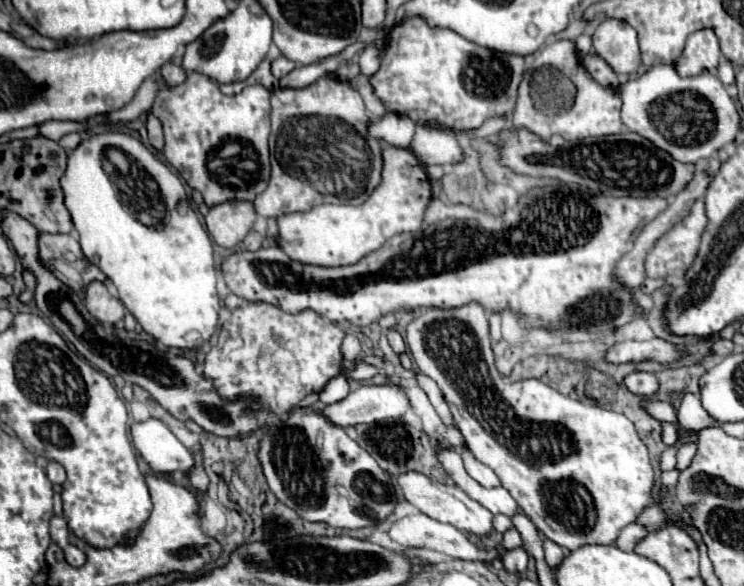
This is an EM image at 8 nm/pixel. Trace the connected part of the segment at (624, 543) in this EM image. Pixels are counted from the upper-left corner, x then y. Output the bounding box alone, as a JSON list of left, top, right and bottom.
[617,523,647,553]

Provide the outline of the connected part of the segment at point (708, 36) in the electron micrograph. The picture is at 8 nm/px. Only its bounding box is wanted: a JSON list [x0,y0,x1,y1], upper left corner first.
[675,29,721,77]

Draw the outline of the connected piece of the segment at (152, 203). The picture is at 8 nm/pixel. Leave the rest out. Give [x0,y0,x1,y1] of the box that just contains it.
[61,133,219,349]

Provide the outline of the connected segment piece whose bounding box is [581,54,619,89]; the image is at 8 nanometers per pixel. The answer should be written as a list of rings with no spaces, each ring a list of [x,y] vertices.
[[[588,54],[585,58],[582,58],[581,62],[585,69],[587,69],[587,73],[589,73],[599,85],[611,87],[611,89],[617,89],[617,87],[619,87],[619,81],[617,81],[615,71],[597,54]]]

